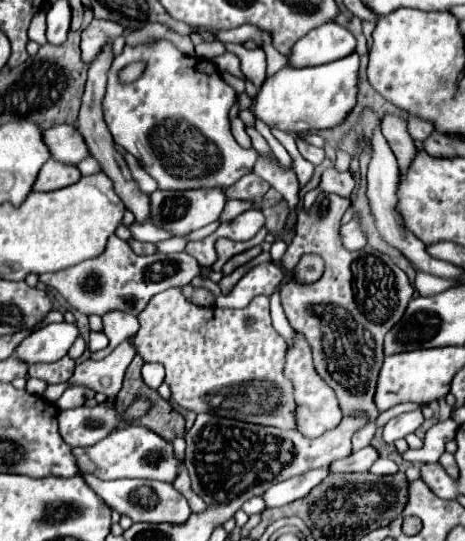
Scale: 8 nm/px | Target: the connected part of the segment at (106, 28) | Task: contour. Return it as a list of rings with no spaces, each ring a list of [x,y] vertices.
[[[93,19],[91,25],[81,33],[81,61],[85,65],[91,65],[93,59],[97,59],[97,55],[101,53],[101,47],[117,39],[121,33],[123,29],[117,23],[105,19]]]

